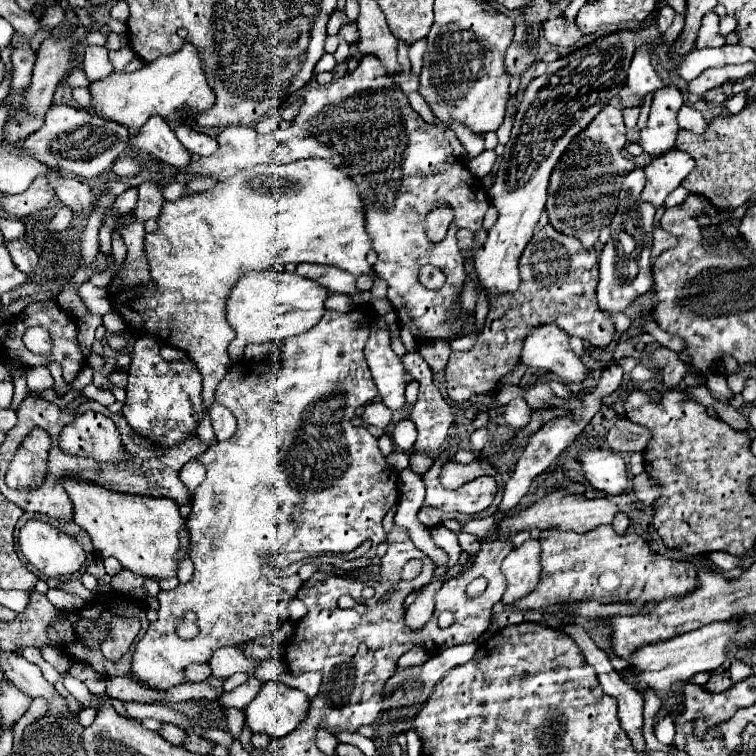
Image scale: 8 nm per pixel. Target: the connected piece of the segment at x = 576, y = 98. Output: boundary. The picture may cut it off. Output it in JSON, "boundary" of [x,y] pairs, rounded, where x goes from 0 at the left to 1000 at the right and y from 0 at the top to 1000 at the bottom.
{"boundary":[[[821,38],[816,44],[798,46],[784,57],[724,83],[721,97],[708,102],[692,120],[657,237],[644,253],[649,271],[660,279],[660,290],[649,300],[642,324],[628,337],[631,364],[647,388],[684,385],[684,345],[692,335],[692,327],[708,308],[713,284],[721,276],[726,231],[750,192],[787,157],[798,142],[808,136],[808,131],[819,128],[837,70],[837,38]]]}

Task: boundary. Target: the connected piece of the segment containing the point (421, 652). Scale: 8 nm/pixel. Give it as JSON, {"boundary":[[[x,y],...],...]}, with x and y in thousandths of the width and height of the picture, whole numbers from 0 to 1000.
{"boundary":[[[546,853],[546,858],[541,858],[538,864],[533,864],[525,874],[525,882],[546,882],[546,880],[557,880],[567,872],[565,861],[557,853]]]}

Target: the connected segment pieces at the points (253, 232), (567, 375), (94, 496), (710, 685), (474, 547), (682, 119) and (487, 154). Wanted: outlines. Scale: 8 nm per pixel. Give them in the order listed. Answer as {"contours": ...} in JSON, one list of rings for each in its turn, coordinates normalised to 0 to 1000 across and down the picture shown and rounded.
{"contours":[[[[398,210],[398,213],[388,213],[380,218],[337,218],[329,224],[321,224],[316,229],[311,229],[308,234],[290,239],[282,250],[276,253],[266,253],[266,255],[253,255],[253,258],[239,258],[234,266],[218,266],[213,282],[208,284],[208,306],[194,308],[192,311],[192,340],[197,348],[197,358],[200,358],[200,372],[194,377],[176,377],[176,380],[165,380],[155,388],[147,388],[147,403],[149,411],[155,411],[160,417],[160,422],[165,425],[165,438],[176,440],[179,446],[187,443],[202,443],[208,448],[213,448],[213,454],[234,459],[239,464],[245,464],[245,470],[261,483],[261,488],[266,491],[269,499],[269,530],[271,538],[276,541],[279,530],[282,530],[282,520],[287,507],[295,501],[295,496],[303,491],[306,485],[306,475],[300,470],[300,456],[308,451],[311,440],[306,438],[306,433],[300,433],[300,425],[295,422],[295,411],[298,411],[298,396],[306,385],[306,380],[311,377],[311,369],[321,361],[321,358],[351,358],[358,356],[361,351],[380,351],[380,348],[427,348],[427,351],[443,351],[448,356],[456,356],[467,364],[491,364],[493,366],[493,380],[491,380],[491,393],[509,393],[512,390],[512,374],[496,361],[496,356],[483,345],[485,332],[491,329],[491,316],[483,308],[483,295],[480,295],[480,266],[472,255],[470,242],[454,231],[440,216],[430,213],[430,210]]],[[[734,427],[700,435],[692,448],[689,480],[708,488],[731,491],[747,504],[766,507],[776,499],[776,488],[753,459],[753,443]]],[[[83,631],[81,642],[97,663],[97,689],[120,708],[131,734],[149,734],[165,753],[208,769],[234,758],[237,739],[247,737],[250,729],[250,705],[245,702],[245,687],[231,663],[221,657],[157,652],[99,631]]],[[[943,888],[940,896],[938,896],[938,901],[935,901],[935,906],[933,906],[933,911],[940,914],[940,917],[954,917],[954,914],[964,911],[967,903],[970,903],[970,901],[967,901],[962,893],[956,893],[956,890],[951,890],[951,888]]],[[[610,705],[607,708],[607,721],[610,726],[615,726],[620,734],[628,734],[634,729],[634,713],[628,708],[620,708],[620,705]]],[[[903,139],[903,142],[901,142],[896,160],[898,160],[898,168],[901,168],[901,171],[911,171],[911,173],[919,176],[919,179],[930,179],[930,176],[935,173],[935,160],[930,157],[927,147],[922,147],[922,144],[914,142],[914,139]]],[[[639,200],[636,205],[626,208],[626,210],[618,210],[618,221],[620,226],[628,231],[628,234],[642,234],[649,224],[652,224],[652,216],[655,216],[655,200]]]]}

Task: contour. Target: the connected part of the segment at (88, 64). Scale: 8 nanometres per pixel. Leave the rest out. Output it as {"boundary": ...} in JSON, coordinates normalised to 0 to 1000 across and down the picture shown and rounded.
{"boundary":[[[115,62],[110,75],[110,94],[115,97],[118,107],[139,104],[149,97],[149,86],[144,81],[144,67],[139,62]]]}

